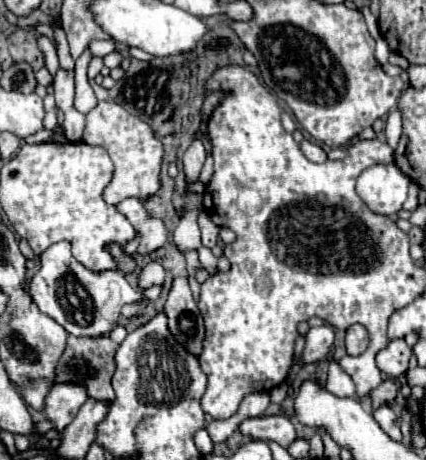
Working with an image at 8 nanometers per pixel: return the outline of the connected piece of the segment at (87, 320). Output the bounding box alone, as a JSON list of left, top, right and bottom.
[31,241,141,337]

